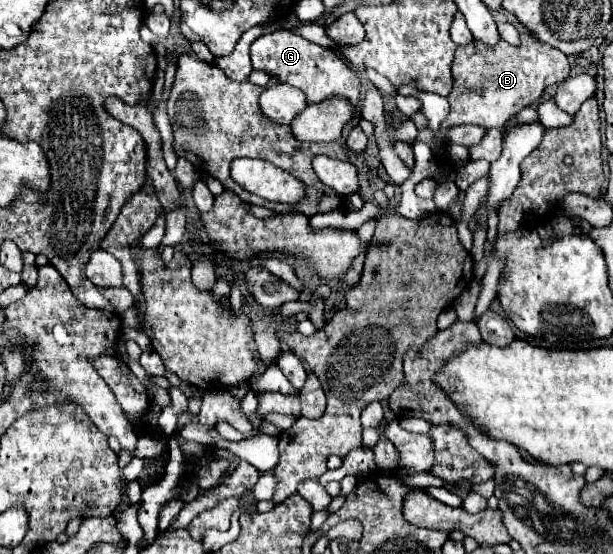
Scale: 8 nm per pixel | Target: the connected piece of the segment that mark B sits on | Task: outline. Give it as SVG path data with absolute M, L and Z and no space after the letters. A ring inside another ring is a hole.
M523 32L521 44L513 46L499 40L495 48L487 48L487 44L473 40L467 46L457 46L453 60L453 90L447 96L451 104L449 116L443 120L439 128L441 148L449 148L447 130L461 124L479 124L483 128L499 128L503 126L515 112L519 112L527 104L539 104L543 92L549 86L555 86L569 78L569 60L563 52L551 48L535 40L533 34Z

